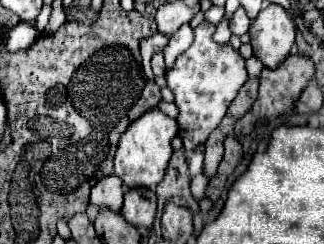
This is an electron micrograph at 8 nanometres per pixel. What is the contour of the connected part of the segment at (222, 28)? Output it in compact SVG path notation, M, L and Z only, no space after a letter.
M224 16L224 18L220 20L220 24L216 26L216 34L214 34L214 40L216 40L218 44L228 44L230 36L232 36L232 32L230 32L230 28L228 28L228 18Z

